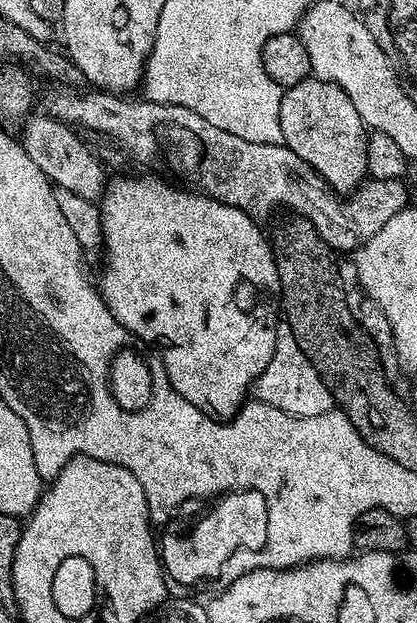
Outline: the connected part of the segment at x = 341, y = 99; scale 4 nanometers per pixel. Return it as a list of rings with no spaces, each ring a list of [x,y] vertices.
[[[316,76],[305,78],[299,84],[288,87],[282,93],[279,108],[279,128],[283,128],[283,143],[299,156],[299,160],[307,160],[307,164],[320,176],[330,190],[341,196],[348,196],[366,181],[367,140],[369,134],[364,120],[355,112],[355,104],[351,104],[351,96],[343,92],[334,82],[325,82]]]

